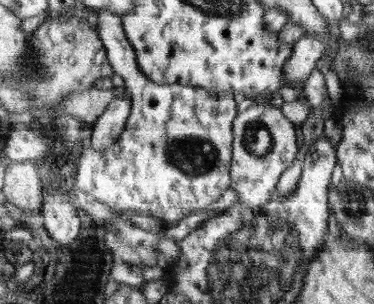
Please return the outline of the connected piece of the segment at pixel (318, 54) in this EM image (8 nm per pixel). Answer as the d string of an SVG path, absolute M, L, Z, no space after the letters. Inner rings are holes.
M303 37L295 46L293 57L286 63L286 81L305 81L327 55L327 44L317 38Z

